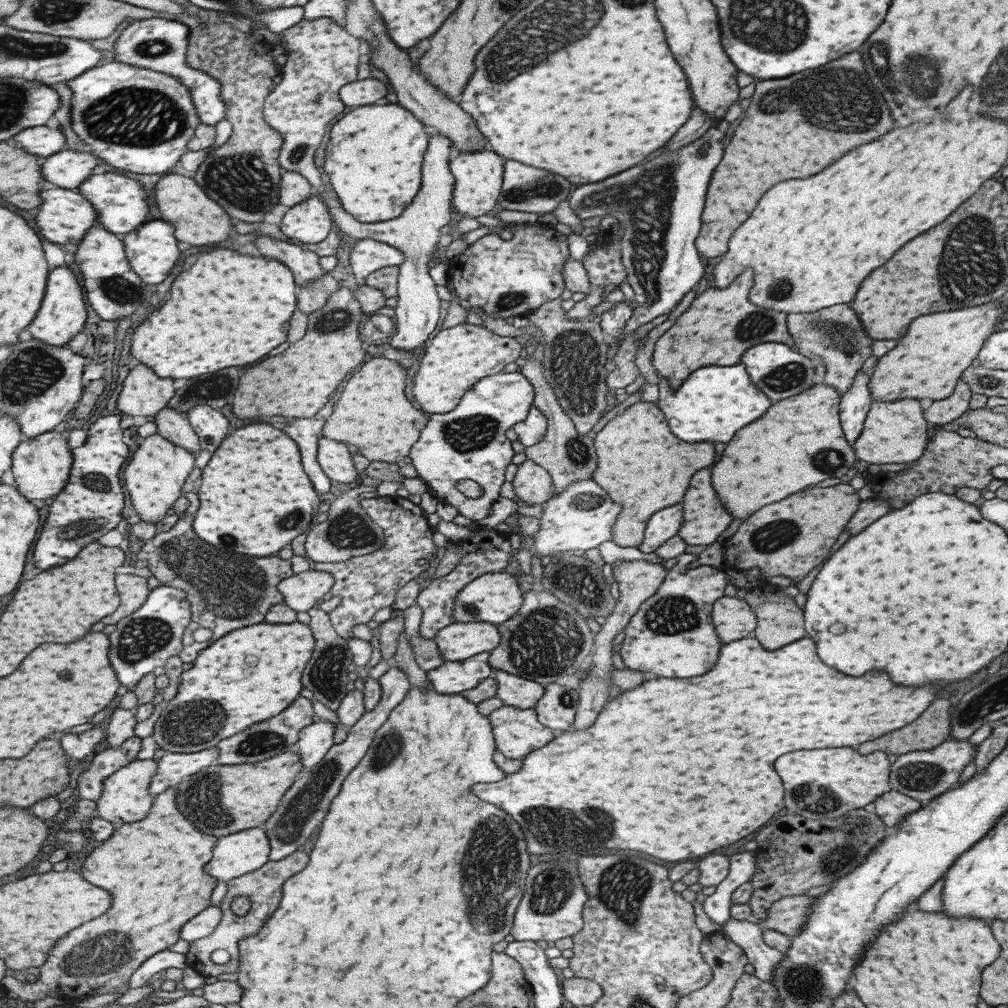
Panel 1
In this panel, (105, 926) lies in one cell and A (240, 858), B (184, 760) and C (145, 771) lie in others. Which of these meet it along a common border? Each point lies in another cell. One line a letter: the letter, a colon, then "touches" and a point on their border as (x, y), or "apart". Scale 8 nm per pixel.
A: touches (211, 861)
B: touches (166, 789)
C: touches (140, 819)

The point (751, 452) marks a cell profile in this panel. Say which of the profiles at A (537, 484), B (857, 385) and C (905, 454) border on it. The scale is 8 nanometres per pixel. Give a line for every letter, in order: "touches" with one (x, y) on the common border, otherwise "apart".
A: apart
B: touches (839, 424)
C: touches (854, 455)

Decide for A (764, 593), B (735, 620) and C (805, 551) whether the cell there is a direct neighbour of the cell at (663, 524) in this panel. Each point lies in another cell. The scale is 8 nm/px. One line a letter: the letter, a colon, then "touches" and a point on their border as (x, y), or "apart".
A: apart
B: apart
C: apart

